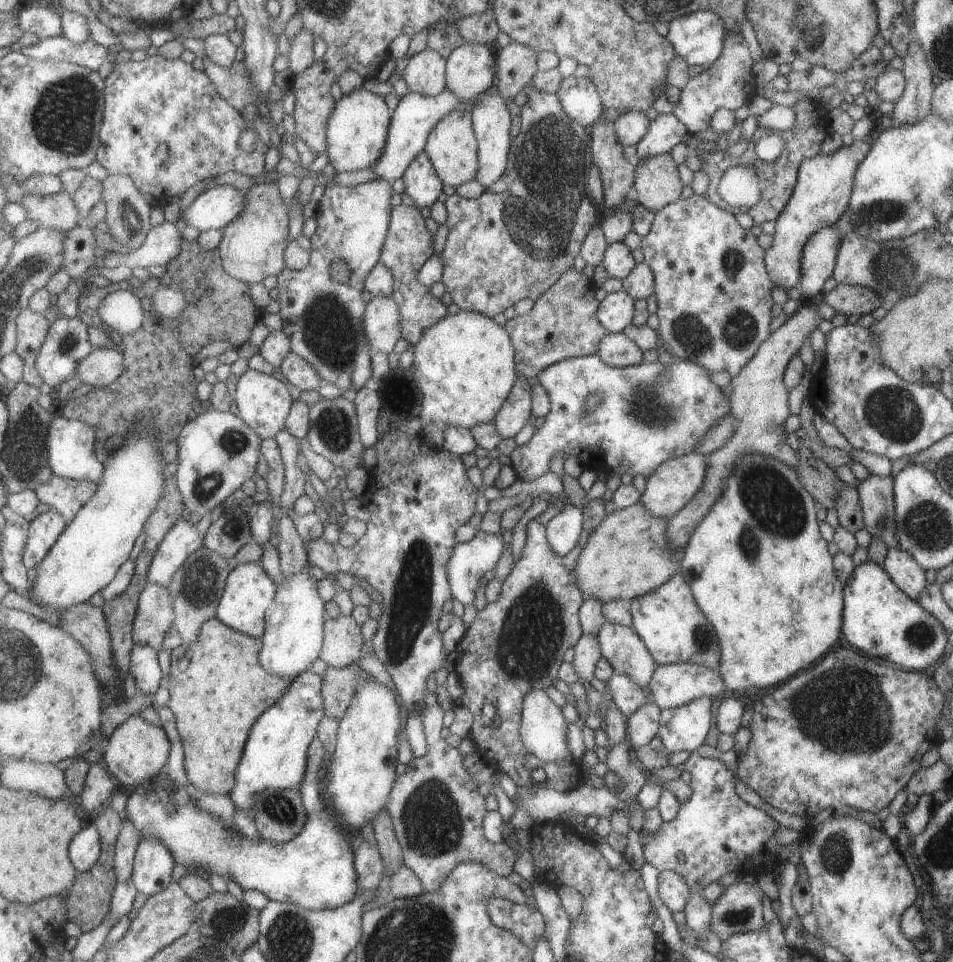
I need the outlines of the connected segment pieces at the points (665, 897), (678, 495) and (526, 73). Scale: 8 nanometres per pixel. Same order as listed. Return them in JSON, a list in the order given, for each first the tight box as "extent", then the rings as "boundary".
[{"extent":[657,870,692,913],"boundary":[[[673,870],[659,871],[657,876],[657,892],[661,902],[670,913],[681,912],[685,902],[692,893],[691,888],[683,882],[683,878]]]},{"extent":[639,452,708,518],"boundary":[[[691,452],[684,456],[668,459],[659,464],[654,474],[651,474],[646,480],[645,490],[639,495],[639,501],[643,508],[651,516],[663,516],[669,518],[675,512],[681,510],[693,496],[698,493],[700,487],[704,484],[705,474],[707,472],[708,462],[705,454]]]},{"extent":[496,41,540,104],"boundary":[[[512,41],[499,50],[497,56],[499,70],[496,85],[509,104],[509,100],[520,94],[540,71],[538,53],[525,44]]]}]

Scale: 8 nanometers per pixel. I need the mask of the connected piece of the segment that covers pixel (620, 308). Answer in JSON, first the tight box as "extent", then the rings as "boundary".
{"extent":[598,290,634,333],"boundary":[[[622,290],[607,294],[598,303],[598,322],[610,333],[619,333],[633,320],[634,301]]]}

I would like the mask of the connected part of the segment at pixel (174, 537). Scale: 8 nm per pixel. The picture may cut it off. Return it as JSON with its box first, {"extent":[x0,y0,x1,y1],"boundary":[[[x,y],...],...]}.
{"extent":[148,518,206,588],"boundary":[[[181,518],[170,534],[159,546],[158,554],[151,564],[148,582],[157,582],[165,588],[171,587],[171,582],[179,568],[205,544],[206,534],[199,534],[196,521]]]}

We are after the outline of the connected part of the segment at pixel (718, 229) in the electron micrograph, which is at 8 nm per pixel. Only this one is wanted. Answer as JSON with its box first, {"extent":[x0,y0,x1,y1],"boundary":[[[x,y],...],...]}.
{"extent":[639,195,773,378],"boundary":[[[693,195],[690,198],[680,198],[676,202],[663,206],[663,209],[654,214],[651,228],[647,235],[641,237],[639,244],[643,252],[642,263],[647,264],[651,268],[655,286],[655,300],[657,301],[657,318],[659,319],[659,326],[657,326],[657,335],[662,345],[670,354],[675,354],[677,358],[683,360],[691,360],[703,366],[703,370],[707,372],[717,373],[725,371],[731,378],[735,374],[739,374],[739,370],[747,364],[747,360],[759,349],[759,346],[768,338],[769,324],[771,322],[771,308],[773,302],[771,299],[771,282],[765,269],[763,260],[764,251],[756,242],[756,237],[750,230],[743,230],[735,221],[734,215],[714,206],[704,195]]]}

